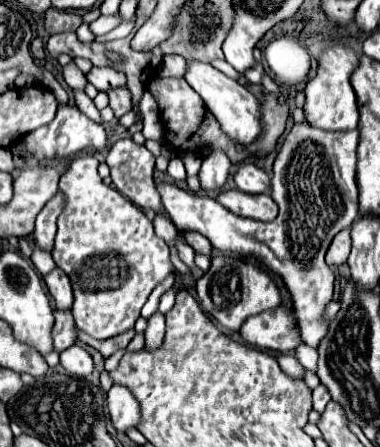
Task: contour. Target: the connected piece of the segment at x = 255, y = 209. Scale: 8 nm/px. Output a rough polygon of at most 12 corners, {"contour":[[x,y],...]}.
{"contour":[[226,190],[216,200],[230,212],[268,222],[278,206],[268,194]]}

